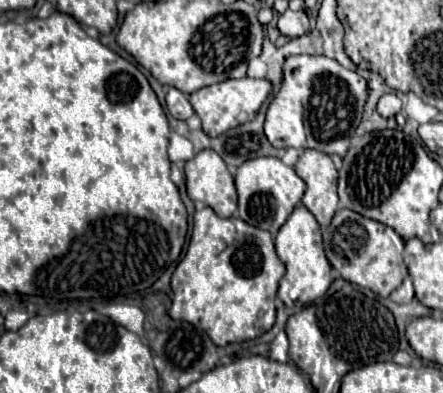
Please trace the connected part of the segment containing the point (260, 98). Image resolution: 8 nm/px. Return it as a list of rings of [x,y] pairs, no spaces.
[[[244,76],[240,80],[224,80],[214,86],[200,88],[198,92],[192,94],[192,108],[202,120],[202,128],[208,136],[220,136],[230,128],[242,126],[258,114],[262,102],[268,98],[272,90],[272,82],[268,78],[250,78]]]

